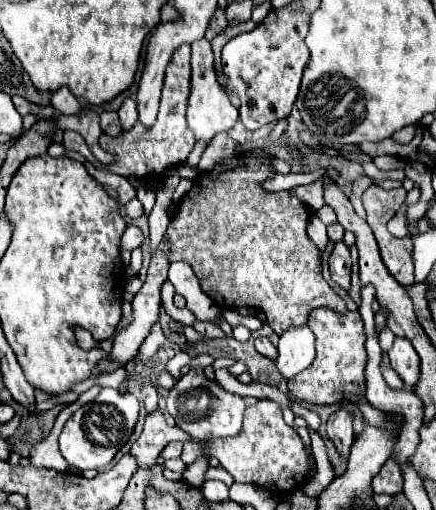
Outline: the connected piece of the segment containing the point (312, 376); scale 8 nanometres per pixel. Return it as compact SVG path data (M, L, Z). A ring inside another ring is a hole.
M316 308L312 310L308 318L308 326L316 336L316 358L314 362L296 374L296 378L288 380L288 390L298 398L300 402L312 404L312 406L332 406L338 404L334 402L334 392L354 392L356 396L364 396L364 362L366 362L366 332L364 332L364 322L358 312L336 312L332 308Z

